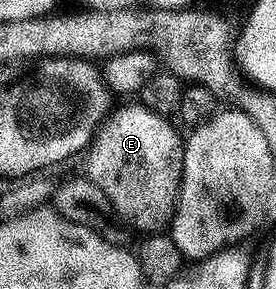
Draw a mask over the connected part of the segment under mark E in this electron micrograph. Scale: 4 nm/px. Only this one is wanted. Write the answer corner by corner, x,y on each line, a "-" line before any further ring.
134,104
121,106
116,110
117,107
97,127
84,155
84,173
103,191
103,196
111,200
111,208
126,227
134,226
135,229
141,230
140,232
164,231
177,212
185,151
183,134
172,126
174,123
170,119
164,118
159,112
151,112
151,108
146,106

